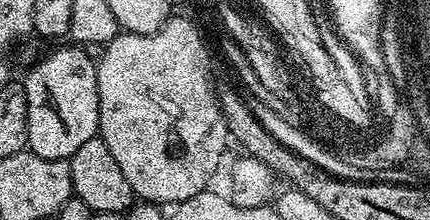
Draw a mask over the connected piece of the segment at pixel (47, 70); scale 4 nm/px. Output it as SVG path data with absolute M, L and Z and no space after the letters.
M70 45L71 47L59 47L56 51L51 51L31 72L27 75L27 80L22 80L21 86L27 92L27 147L34 155L40 155L46 159L66 159L70 160L73 153L77 153L77 149L81 149L81 145L85 145L85 141L96 138L99 130L99 94L97 93L97 73L95 68L97 63L90 60L83 52L82 46Z

